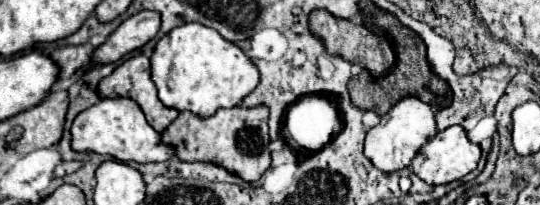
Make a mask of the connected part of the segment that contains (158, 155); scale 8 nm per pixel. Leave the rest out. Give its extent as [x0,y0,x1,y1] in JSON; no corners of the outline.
[70,98,174,162]

